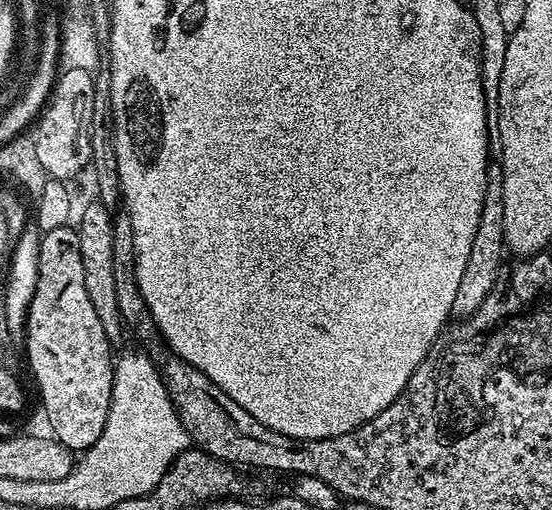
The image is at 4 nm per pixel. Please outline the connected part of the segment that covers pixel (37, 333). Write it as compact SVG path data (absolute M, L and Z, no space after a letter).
M72 225L44 231L39 248L38 283L30 302L27 333L23 348L29 353L29 366L41 393L41 406L49 421L52 437L62 446L74 452L91 449L95 440L103 436L103 424L107 424L107 412L111 408L111 388L115 354L109 351L111 340L95 312L95 304L87 297L83 281L83 256L79 256L79 236Z

